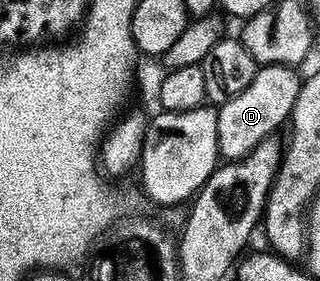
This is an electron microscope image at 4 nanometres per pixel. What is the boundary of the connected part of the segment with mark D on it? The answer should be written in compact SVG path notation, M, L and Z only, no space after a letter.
M260 66L240 92L218 106L217 136L219 157L224 160L245 158L262 140L273 137L280 125L292 116L302 78L291 66Z

